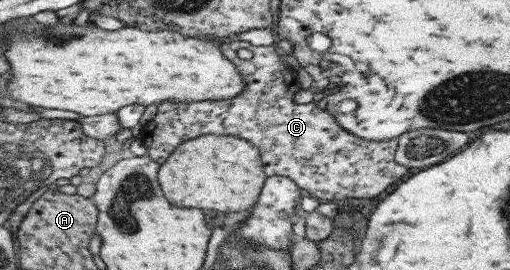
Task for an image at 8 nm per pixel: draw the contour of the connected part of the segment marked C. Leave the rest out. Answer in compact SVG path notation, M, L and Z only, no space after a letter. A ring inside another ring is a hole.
M238 38L236 40L231 40L229 43L218 43L218 47L220 48L221 54L230 60L230 63L233 63L233 66L242 74L242 79L244 80L244 89L238 96L234 96L233 98L226 98L225 100L200 100L197 104L161 104L159 108L157 108L157 114L150 122L138 131L138 140L141 141L143 146L145 146L146 152L149 155L148 158L154 160L158 165L160 165L167 156L169 156L169 152L177 146L177 144L181 144L181 142L185 142L185 140L189 140L189 138L195 138L195 136L203 136L207 134L213 135L226 135L226 136L235 136L241 140L245 140L249 142L254 148L257 148L259 152L260 161L262 164L263 173L265 173L265 177L269 176L277 176L277 177L286 177L289 180L293 181L301 192L304 195L314 197L316 200L321 201L336 201L336 200L345 200L345 198L373 198L377 196L377 194L383 192L387 188L387 186L393 184L393 182L397 181L397 179L401 178L406 174L409 170L406 166L401 166L394 161L394 152L397 148L397 140L389 139L385 141L365 141L363 139L359 139L359 137L355 135L351 135L351 133L341 129L333 116L327 113L327 110L319 110L316 108L314 102L306 103L306 104L296 104L293 102L293 95L300 89L299 83L296 82L296 73L290 69L290 67L286 67L282 63L282 57L280 54L276 54L277 48L275 44L269 46L253 46L246 41L241 41ZM239 48L247 48L252 52L252 57L248 60L243 60L237 57L237 50Z

